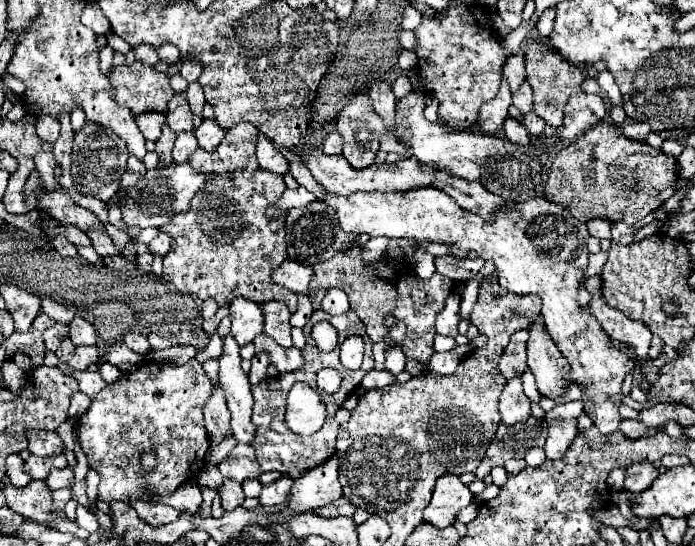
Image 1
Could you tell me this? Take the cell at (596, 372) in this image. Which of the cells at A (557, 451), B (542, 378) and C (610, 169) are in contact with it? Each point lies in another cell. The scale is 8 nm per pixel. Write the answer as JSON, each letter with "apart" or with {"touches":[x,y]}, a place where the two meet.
{"A":{"touches":[583,405]},"B":{"touches":[558,349]},"C":{"touches":[564,209]}}

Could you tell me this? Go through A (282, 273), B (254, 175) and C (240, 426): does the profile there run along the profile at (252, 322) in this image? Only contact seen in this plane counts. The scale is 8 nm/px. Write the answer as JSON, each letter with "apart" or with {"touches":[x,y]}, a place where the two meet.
{"A":"apart","B":{"touches":[245,298]},"C":{"touches":[235,339]}}

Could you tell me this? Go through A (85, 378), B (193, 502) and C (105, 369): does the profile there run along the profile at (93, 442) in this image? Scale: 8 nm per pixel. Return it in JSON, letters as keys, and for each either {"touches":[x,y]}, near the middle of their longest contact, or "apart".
{"A":{"touches":[100,390]},"B":{"touches":[185,483]},"C":{"touches":[115,380]}}

